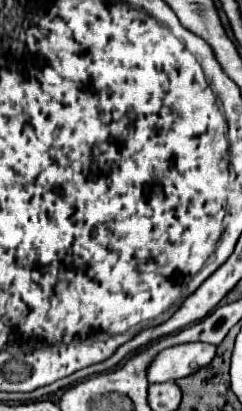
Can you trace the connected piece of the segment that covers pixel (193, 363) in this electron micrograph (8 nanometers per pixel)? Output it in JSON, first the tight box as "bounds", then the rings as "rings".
{"bounds":[147,342,217,382],"rings":[[[191,342],[191,344],[181,344],[169,350],[163,350],[157,358],[155,364],[147,370],[149,382],[171,382],[179,380],[185,376],[191,376],[199,368],[207,366],[217,352],[215,344],[207,342]]]}

